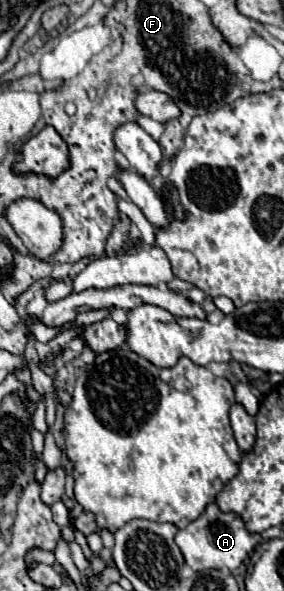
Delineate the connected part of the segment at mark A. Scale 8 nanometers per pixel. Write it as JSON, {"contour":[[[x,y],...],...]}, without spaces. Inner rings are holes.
{"contour":[[[211,502],[209,508],[197,520],[193,520],[189,526],[185,526],[183,530],[177,532],[175,542],[181,548],[181,552],[185,556],[185,562],[193,570],[205,570],[205,568],[235,570],[243,564],[243,560],[249,556],[249,552],[261,542],[261,536],[247,532],[243,520],[237,514],[227,512],[223,516],[219,506],[215,502]]]}

